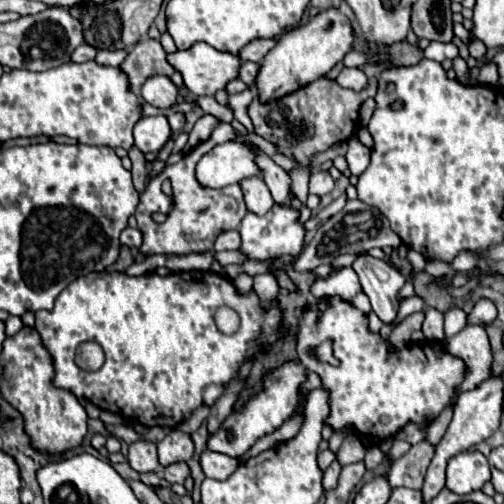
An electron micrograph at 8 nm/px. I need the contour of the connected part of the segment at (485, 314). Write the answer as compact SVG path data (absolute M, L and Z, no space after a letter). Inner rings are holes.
M481 298L475 302L473 310L467 314L467 324L477 324L477 326L489 326L497 318L497 308L491 300Z

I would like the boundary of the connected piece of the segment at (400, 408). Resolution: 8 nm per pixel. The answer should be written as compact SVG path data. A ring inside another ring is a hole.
M333 298L333 304L325 306L321 316L317 316L315 308L303 314L297 334L297 356L311 372L317 372L323 380L323 386L331 390L331 416L325 420L325 424L333 426L333 430L341 430L349 424L369 444L377 444L393 436L407 422L423 422L425 418L437 418L449 404L455 386L463 380L465 374L463 360L445 352L437 342L411 342L401 352L389 354L389 342L381 340L379 334L371 334L367 330L367 316L351 304L343 302L341 298ZM325 340L333 340L333 356L339 360L339 366L325 364L313 356L313 350Z

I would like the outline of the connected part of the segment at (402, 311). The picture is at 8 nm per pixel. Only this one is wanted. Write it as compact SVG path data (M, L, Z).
M413 296L413 298L403 300L403 302L401 302L401 306L399 306L399 314L397 314L395 324L397 324L397 322L401 322L405 316L409 316L409 314L413 314L413 312L421 312L421 310L423 310L423 306L425 306L425 302L423 302L423 298L421 298L421 296Z

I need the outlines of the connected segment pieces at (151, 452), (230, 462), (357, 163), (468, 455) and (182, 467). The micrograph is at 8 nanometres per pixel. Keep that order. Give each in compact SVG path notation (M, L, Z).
M137 440L129 444L127 460L131 462L131 468L137 472L153 472L157 470L157 448L155 442L149 440Z
M205 450L201 454L199 464L201 464L205 476L207 478L215 478L215 480L229 478L235 472L235 468L239 466L239 462L235 458L219 454L219 452L211 452L211 450Z
M351 138L349 140L349 150L345 154L347 162L349 162L349 170L351 174L359 176L365 172L365 168L369 166L369 160L371 160L371 150L367 146L363 146L357 138Z
M479 450L459 452L447 462L447 488L455 494L469 494L481 490L489 482L489 462Z
M175 462L175 464L169 464L169 466L163 468L163 478L171 484L175 484L175 482L183 484L183 480L187 476L189 476L189 468L187 468L185 462Z

